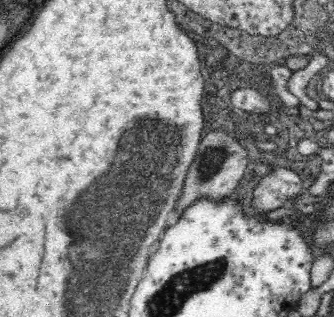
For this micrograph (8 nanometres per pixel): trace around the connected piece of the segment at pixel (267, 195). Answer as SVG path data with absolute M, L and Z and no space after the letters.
M276 167L264 175L254 189L252 207L258 215L289 204L290 197L302 192L302 179L291 169Z

